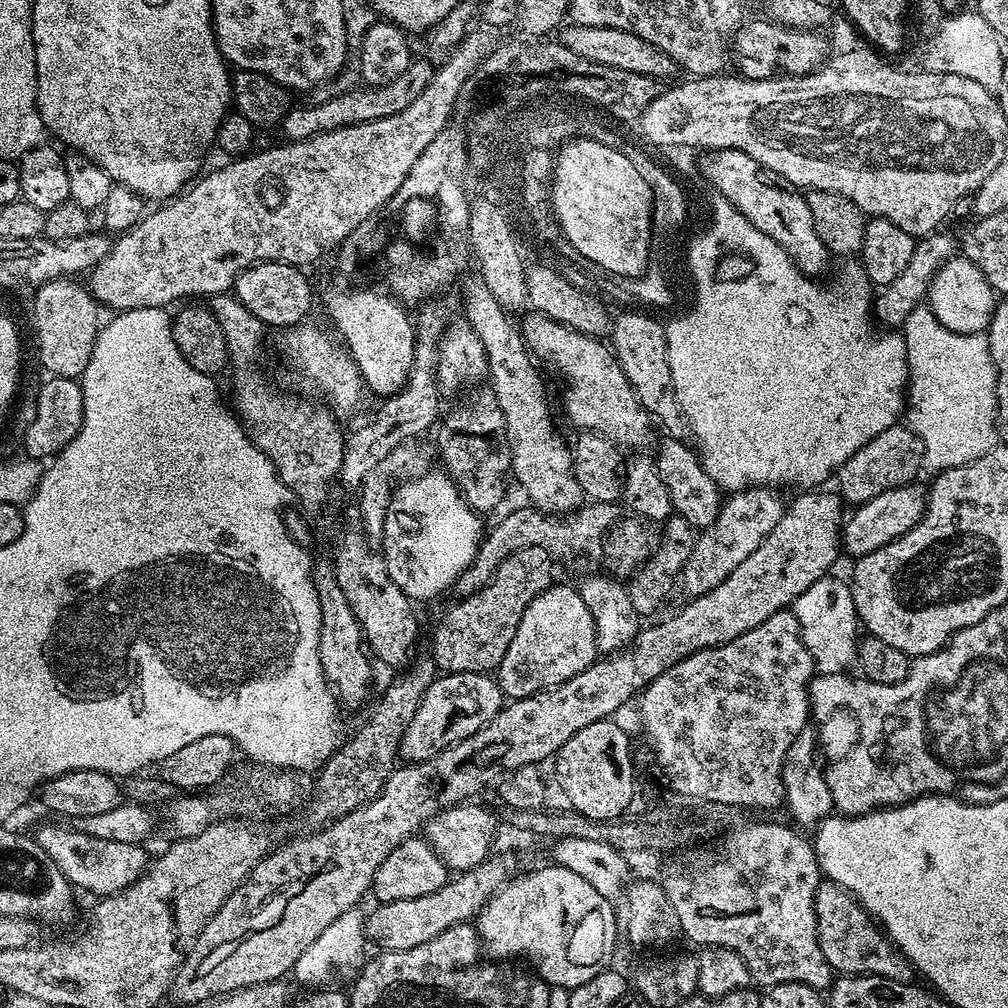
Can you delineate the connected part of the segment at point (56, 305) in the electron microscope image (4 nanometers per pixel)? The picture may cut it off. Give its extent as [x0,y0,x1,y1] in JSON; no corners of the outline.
[31,278,102,378]

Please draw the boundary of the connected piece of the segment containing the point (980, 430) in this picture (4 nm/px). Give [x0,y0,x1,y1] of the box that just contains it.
[902,303,998,470]

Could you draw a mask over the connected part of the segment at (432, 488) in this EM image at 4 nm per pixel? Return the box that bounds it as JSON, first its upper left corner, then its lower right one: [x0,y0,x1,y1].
[382,470,482,602]

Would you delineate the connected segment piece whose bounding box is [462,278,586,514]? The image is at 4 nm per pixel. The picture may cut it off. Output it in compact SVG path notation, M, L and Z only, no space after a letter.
M474 278L464 288L463 319L470 322L474 334L482 338L482 346L488 355L488 375L493 394L498 398L500 417L504 419L506 438L512 455L511 475L524 487L531 507L541 512L572 514L585 503L586 497L572 465L572 449L569 441L560 437L552 421L552 408L544 393L544 380L540 377L525 337L516 330L513 317L502 307L498 298L480 278Z

